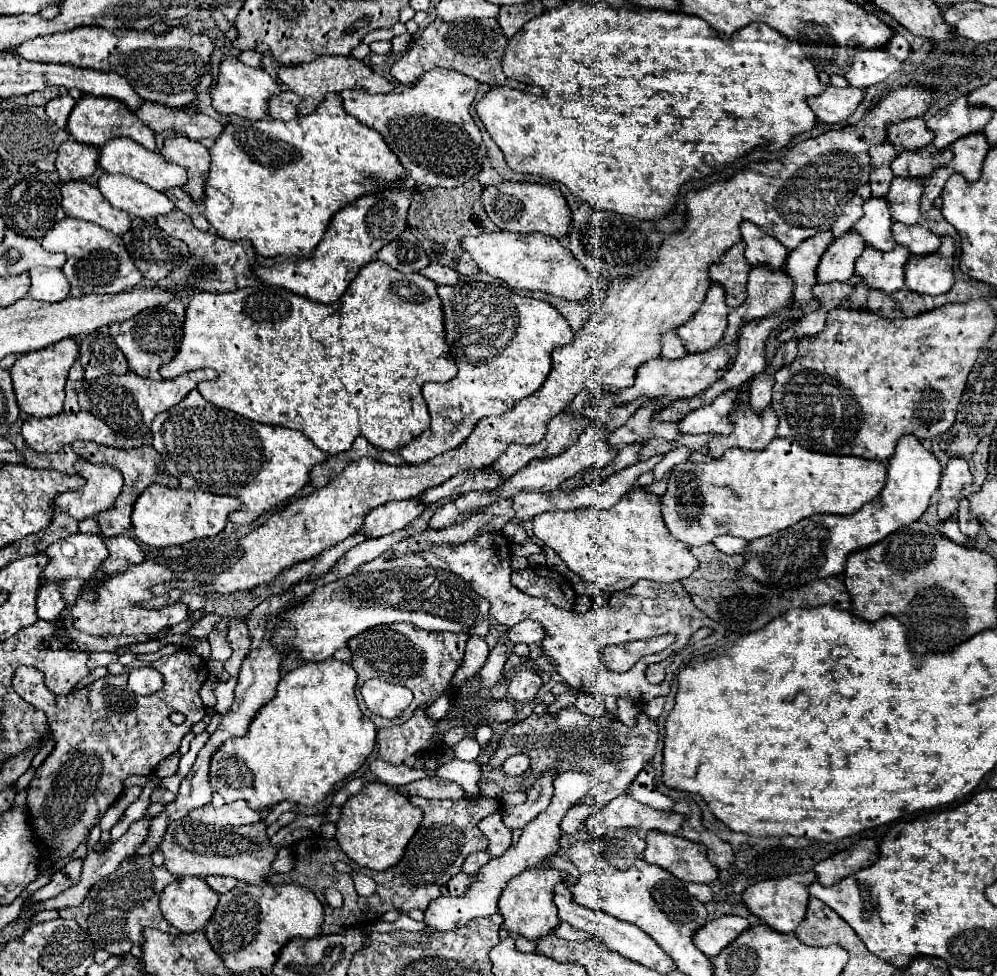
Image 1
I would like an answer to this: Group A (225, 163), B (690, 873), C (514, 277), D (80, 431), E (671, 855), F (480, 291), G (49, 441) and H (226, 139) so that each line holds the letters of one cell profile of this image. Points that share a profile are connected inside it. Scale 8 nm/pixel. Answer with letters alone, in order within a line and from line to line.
A H
B E
C
D G
F

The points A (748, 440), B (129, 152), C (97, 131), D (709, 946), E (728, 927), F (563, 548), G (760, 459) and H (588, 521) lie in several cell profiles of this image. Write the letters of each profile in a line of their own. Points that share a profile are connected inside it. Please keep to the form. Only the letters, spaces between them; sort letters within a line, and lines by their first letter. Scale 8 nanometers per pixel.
A
B
C
D E
F H
G

